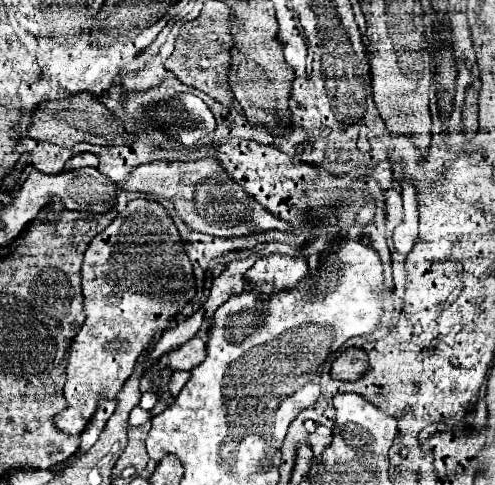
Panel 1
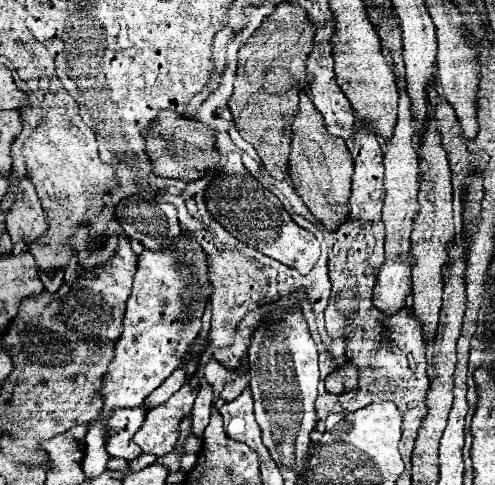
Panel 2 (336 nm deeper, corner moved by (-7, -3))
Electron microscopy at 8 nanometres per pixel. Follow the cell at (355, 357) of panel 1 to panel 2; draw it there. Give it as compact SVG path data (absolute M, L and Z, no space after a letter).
M346 362L342 368L334 370L328 378L326 378L326 390L330 394L344 394L350 390L358 388L358 370L352 368L350 362Z

